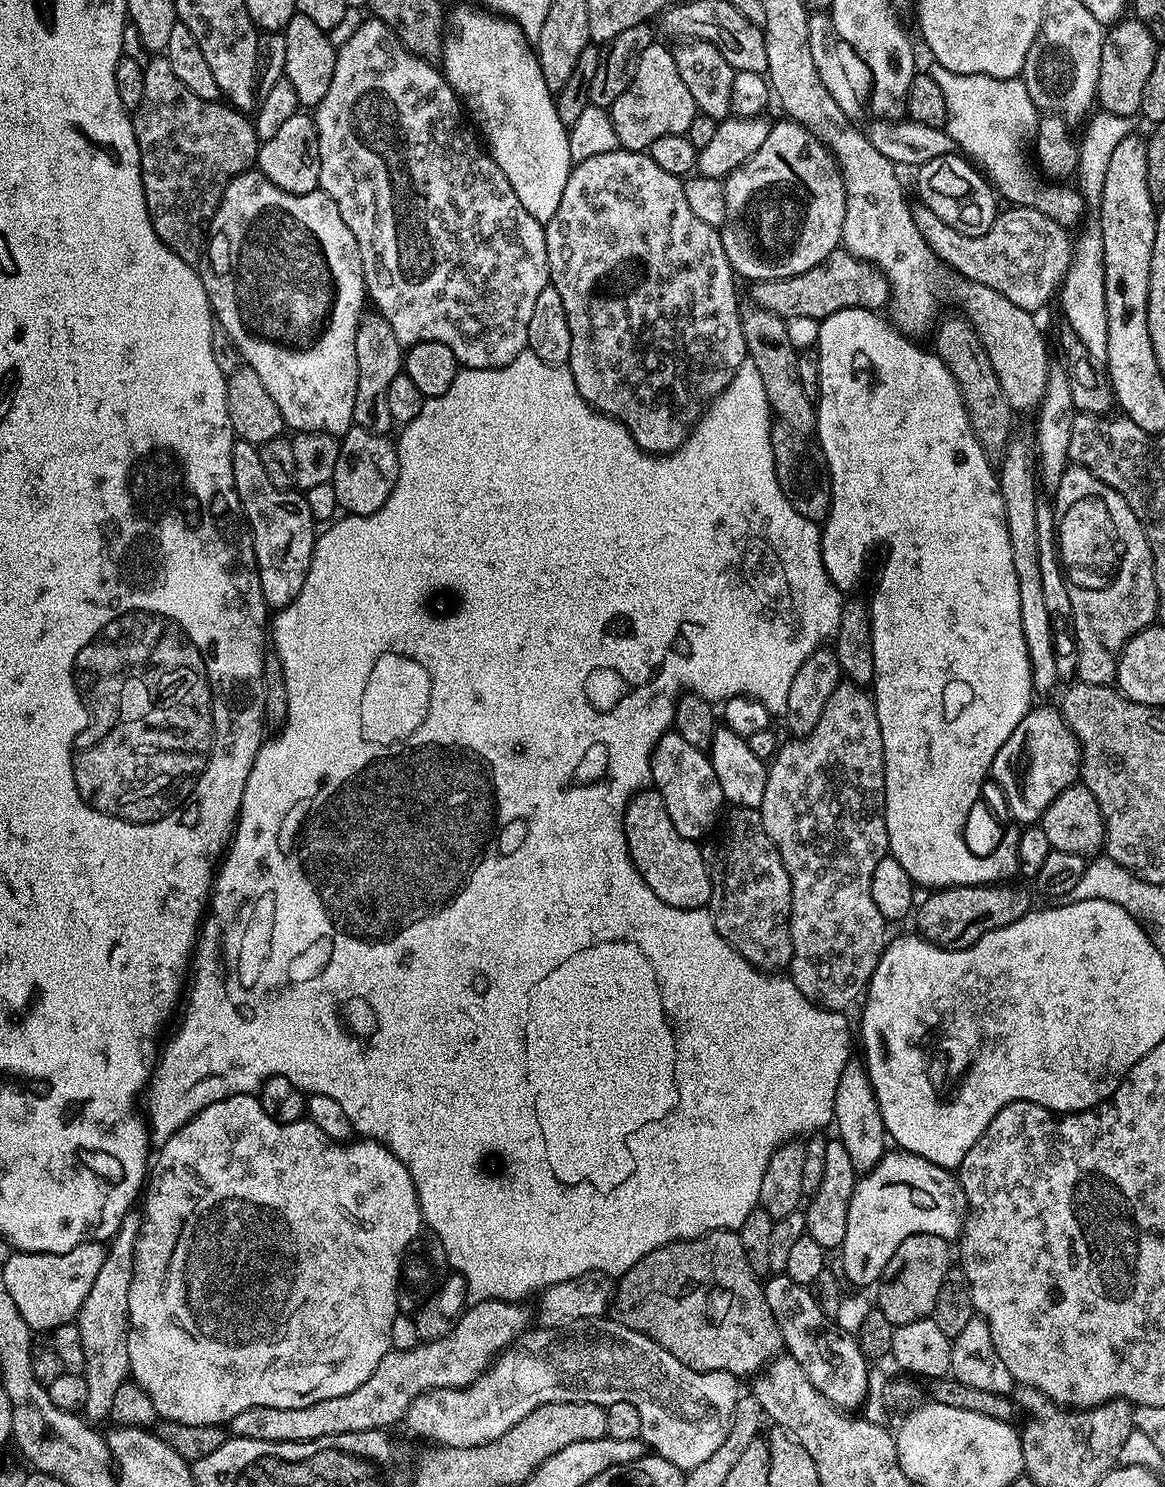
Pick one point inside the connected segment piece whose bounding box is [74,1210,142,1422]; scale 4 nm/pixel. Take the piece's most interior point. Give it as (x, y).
(103, 1320)

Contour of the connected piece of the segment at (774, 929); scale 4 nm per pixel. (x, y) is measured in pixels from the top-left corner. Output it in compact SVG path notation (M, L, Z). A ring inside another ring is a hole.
M735 807L730 811L732 812L728 818L726 816L721 826L717 827L702 844L704 861L708 867L712 887L706 908L712 914L712 921L718 934L722 934L722 938L726 938L726 942L730 942L730 946L734 946L734 950L738 950L738 954L746 958L746 962L772 974L777 970L787 969L792 963L790 874L782 862L779 850L776 849L776 843L770 838L770 834L766 834L765 823L762 822L759 809Z

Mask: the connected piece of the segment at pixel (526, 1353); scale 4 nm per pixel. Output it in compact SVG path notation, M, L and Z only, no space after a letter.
M597 1318L580 1320L577 1324L568 1325L567 1328L537 1327L535 1330L526 1332L512 1347L501 1352L496 1357L496 1361L473 1384L468 1384L465 1388L435 1388L414 1398L414 1402L404 1416L403 1423L408 1424L410 1431L417 1432L418 1435L425 1436L428 1440L433 1440L431 1442L433 1445L446 1448L469 1448L479 1444L489 1444L494 1442L494 1438L502 1438L502 1434L506 1434L506 1430L510 1430L510 1426L522 1422L522 1418L526 1418L526 1414L538 1410L543 1404L590 1402L607 1406L614 1402L630 1402L634 1406L638 1406L638 1415L642 1418L639 1439L643 1440L655 1455L666 1458L666 1462L678 1466L681 1470L687 1470L694 1466L702 1466L702 1462L706 1462L706 1458L710 1458L710 1454L714 1454L714 1450L718 1450L718 1446L722 1446L732 1425L732 1420L736 1416L736 1404L742 1395L741 1389L736 1389L736 1384L738 1384L737 1377L731 1376L729 1372L699 1372L697 1368L691 1368L690 1365L683 1364L681 1360L674 1358L674 1354L670 1354L665 1348L658 1346L658 1342L654 1342L646 1334L642 1334L638 1330L630 1330L625 1324L618 1323L614 1318Z

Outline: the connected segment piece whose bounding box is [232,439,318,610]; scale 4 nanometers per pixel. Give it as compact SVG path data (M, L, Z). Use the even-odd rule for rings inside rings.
M237 439L232 446L232 465L234 486L238 490L240 505L244 508L244 518L248 521L252 537L256 573L260 575L264 603L269 609L283 610L300 596L302 586L308 580L310 558L318 539L317 521L310 514L303 491L279 488L270 482L266 470L262 470L257 445Z

